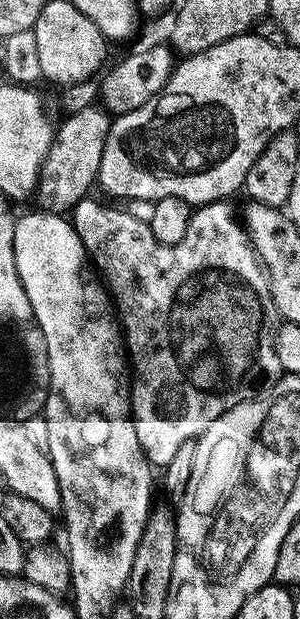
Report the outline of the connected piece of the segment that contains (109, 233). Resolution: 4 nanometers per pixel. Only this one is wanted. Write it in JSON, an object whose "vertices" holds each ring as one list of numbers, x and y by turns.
{"vertices":[[87,197,80,200,77,205,72,208,72,222,74,224,74,228,76,229,76,233,80,237,80,241,84,245,84,249,86,250,86,254,88,256,89,262,93,264,96,268,97,274,100,276,112,302,114,305,115,312,120,320,120,326,122,328,122,333,124,336,124,346,128,352,128,367,132,372,132,378,130,381,130,413,134,421,134,428,136,429,136,437,140,441,140,445,142,446,142,452,145,453,147,461,151,463,155,468,164,469,168,465,168,461,172,461,172,457,176,457,176,452,180,450,180,445,184,445,185,443,189,443,191,441,197,440,198,436,205,433,208,429,208,425,212,425,212,421,216,421,216,417,220,417,224,413,228,413,228,409,232,409,238,403,246,403,250,399,257,399,259,396,263,394,264,389,269,388,271,386,272,381,277,380,279,378,280,372,282,371,282,366,280,365,280,361,278,360,278,354,274,352,275,340,270,339,270,326,274,323,274,315,276,319,276,308,274,306,274,297,270,292,270,276,265,267,262,266,257,255,254,254,253,247,250,246,250,237,246,233,246,228,240,222,239,216,238,219,234,216,234,207,233,202,223,201,220,203,207,203,205,205,199,206,197,210,191,214,190,224,188,225,188,229,184,233,184,237,180,241,176,241,172,245,164,245,160,241,156,241,156,237,152,233,152,229,148,223,144,221,138,221,132,214,128,212,127,209,120,209,117,211,116,208,112,207,104,207,102,204,97,203,94,200,94,197]]}

